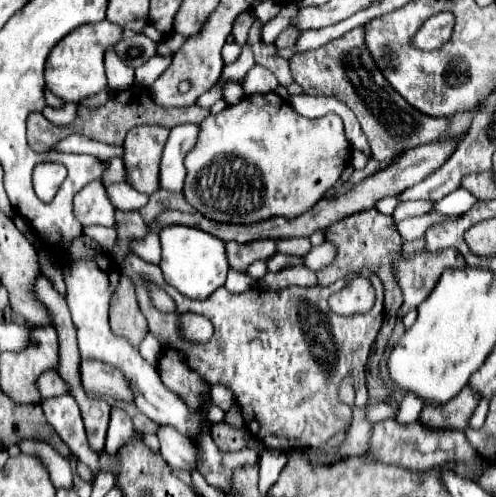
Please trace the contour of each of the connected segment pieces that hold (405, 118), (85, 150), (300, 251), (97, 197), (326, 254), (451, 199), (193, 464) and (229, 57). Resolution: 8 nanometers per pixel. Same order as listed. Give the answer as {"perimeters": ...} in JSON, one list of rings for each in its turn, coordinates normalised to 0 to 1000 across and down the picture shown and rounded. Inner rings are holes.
{"perimeters":[[[[732,52],[659,87],[655,95],[595,111],[583,123],[583,135],[595,167],[607,171],[615,187],[667,191],[696,203],[696,211],[704,211],[704,219],[720,231],[732,256],[732,268],[740,276],[756,324],[784,324],[808,304],[877,284],[889,268],[897,268],[905,252],[905,239],[873,239],[849,231],[784,171],[776,155],[768,155],[768,143],[736,91]]],[[[139,272],[127,284],[107,292],[107,304],[127,308],[179,310],[202,320],[220,320],[228,316],[246,316],[250,308],[248,294],[218,292],[185,280],[175,280],[167,272]]],[[[587,477],[587,481],[563,481],[558,485],[558,505],[575,513],[615,513],[627,501],[623,481],[611,477]]],[[[188,364],[171,372],[147,400],[147,429],[163,453],[232,453],[228,412],[212,388],[212,372],[204,364]]],[[[651,489],[651,493],[643,493],[643,497],[631,497],[631,501],[611,517],[611,533],[623,537],[623,541],[631,541],[631,545],[639,545],[639,541],[663,533],[663,529],[671,525],[671,513],[675,513],[671,493],[667,493],[667,489]]],[[[925,376],[921,384],[905,388],[897,400],[881,404],[877,425],[897,429],[897,433],[933,433],[933,429],[946,425],[962,404],[966,404],[966,400],[962,400],[954,388],[946,388],[942,380]]],[[[321,855],[317,879],[325,891],[325,915],[345,940],[377,952],[397,944],[397,903],[369,875],[357,875],[349,859]]],[[[454,87],[450,103],[446,103],[450,131],[462,131],[462,127],[470,127],[470,123],[474,123],[482,111],[486,111],[486,99],[482,99],[482,91],[474,91],[474,87]]]]}

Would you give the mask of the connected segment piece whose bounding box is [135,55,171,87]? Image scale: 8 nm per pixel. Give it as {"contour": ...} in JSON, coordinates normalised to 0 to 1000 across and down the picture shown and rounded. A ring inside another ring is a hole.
{"contour":[[[313,111],[313,115],[294,123],[292,131],[284,131],[284,135],[276,139],[280,151],[272,155],[272,163],[276,163],[280,171],[296,171],[296,175],[300,175],[341,131],[345,131],[345,115]]]}

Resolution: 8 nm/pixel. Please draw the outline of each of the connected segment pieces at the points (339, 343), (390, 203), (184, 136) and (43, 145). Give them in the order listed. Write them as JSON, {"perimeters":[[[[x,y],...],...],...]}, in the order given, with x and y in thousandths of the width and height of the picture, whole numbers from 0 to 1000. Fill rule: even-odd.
{"perimeters":[[[[276,513],[252,521],[248,545],[268,557],[280,618],[325,698],[353,702],[373,730],[381,730],[377,738],[397,746],[417,771],[466,779],[506,879],[522,883],[534,903],[587,907],[643,899],[675,871],[700,863],[712,819],[692,815],[679,799],[679,783],[700,751],[712,751],[716,763],[716,819],[736,815],[736,730],[772,650],[772,569],[752,545],[728,541],[724,553],[748,561],[760,586],[756,618],[736,634],[716,630],[704,638],[667,630],[659,614],[663,594],[692,581],[704,557],[663,577],[579,577],[558,590],[530,577],[462,590],[454,577],[442,577],[421,602],[393,606],[353,586],[317,533],[300,533]],[[296,569],[325,577],[353,606],[357,622],[349,630],[317,626],[300,598]],[[377,626],[405,630],[429,650],[433,670],[417,690],[381,690],[361,678],[357,638]]],[[[802,394],[778,396],[760,408],[758,421],[776,433],[790,433],[804,408],[808,402]]],[[[369,247],[345,260],[341,284],[325,320],[325,380],[365,384],[373,364],[373,312],[393,296],[401,276],[401,252]]],[[[63,227],[54,239],[54,280],[67,304],[103,300],[107,288],[131,276],[131,256],[103,252],[83,227]]]]}

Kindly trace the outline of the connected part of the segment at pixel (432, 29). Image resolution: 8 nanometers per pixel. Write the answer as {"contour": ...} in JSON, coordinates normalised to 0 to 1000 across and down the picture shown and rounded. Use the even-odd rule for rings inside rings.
{"contour":[[[881,26],[837,66],[829,91],[849,103],[885,99],[885,91],[897,91],[905,82],[913,54],[917,54],[913,26]]]}

